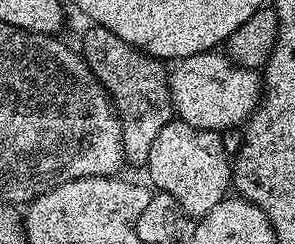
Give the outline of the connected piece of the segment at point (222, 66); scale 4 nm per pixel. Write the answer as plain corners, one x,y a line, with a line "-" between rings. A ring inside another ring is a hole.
224,52
186,56
171,67
168,87
172,90
172,109
181,122
199,130
223,132
243,127
260,105
262,78
255,70
238,65

